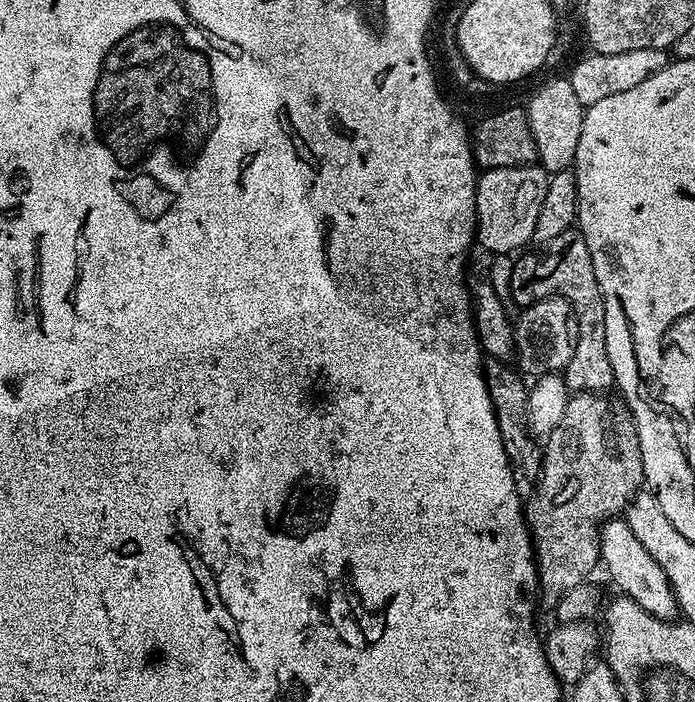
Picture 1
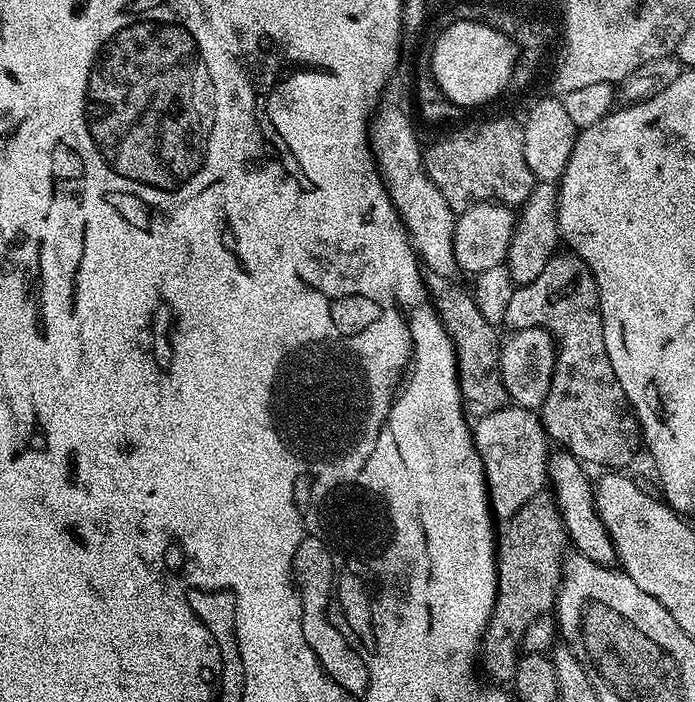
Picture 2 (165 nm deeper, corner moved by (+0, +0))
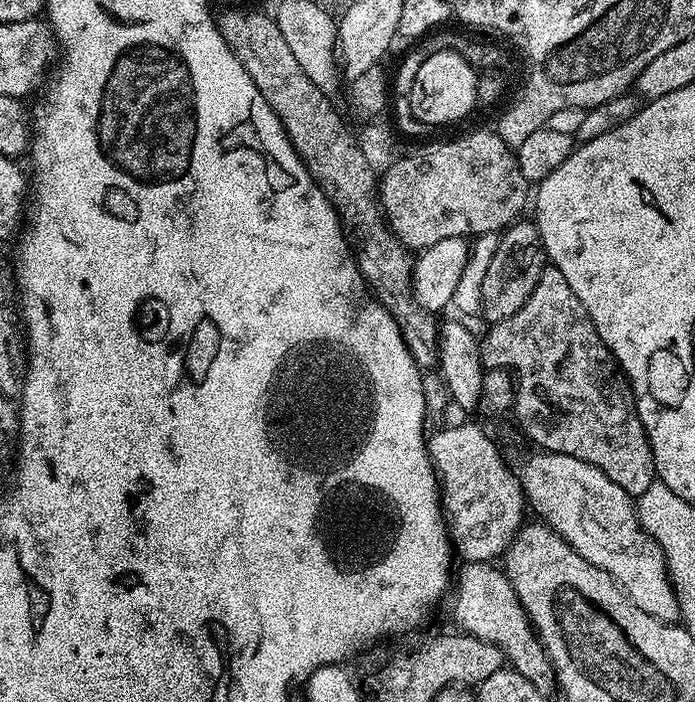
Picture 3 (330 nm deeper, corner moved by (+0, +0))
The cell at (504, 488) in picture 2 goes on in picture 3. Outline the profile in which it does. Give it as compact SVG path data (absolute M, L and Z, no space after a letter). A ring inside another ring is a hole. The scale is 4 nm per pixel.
M456 424L453 428L441 427L427 437L428 457L432 459L432 466L436 469L436 479L442 489L442 516L448 526L448 535L452 547L461 561L492 562L503 557L509 544L515 538L525 523L526 501L524 488L520 485L519 475L508 469L500 448L476 424Z

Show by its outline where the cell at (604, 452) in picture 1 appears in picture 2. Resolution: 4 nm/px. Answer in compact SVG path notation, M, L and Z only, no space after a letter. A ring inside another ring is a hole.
M545 490L539 492L534 498L530 498L530 502L526 502L526 506L518 510L518 514L509 518L503 528L496 545L496 601L492 607L492 616L488 619L488 625L484 631L478 657L482 672L484 668L483 675L492 682L511 681L515 677L516 663L520 661L522 655L523 635L536 618L553 611L556 595L560 592L560 582L564 579L564 562L570 552L568 531L564 528L560 511L551 491Z

